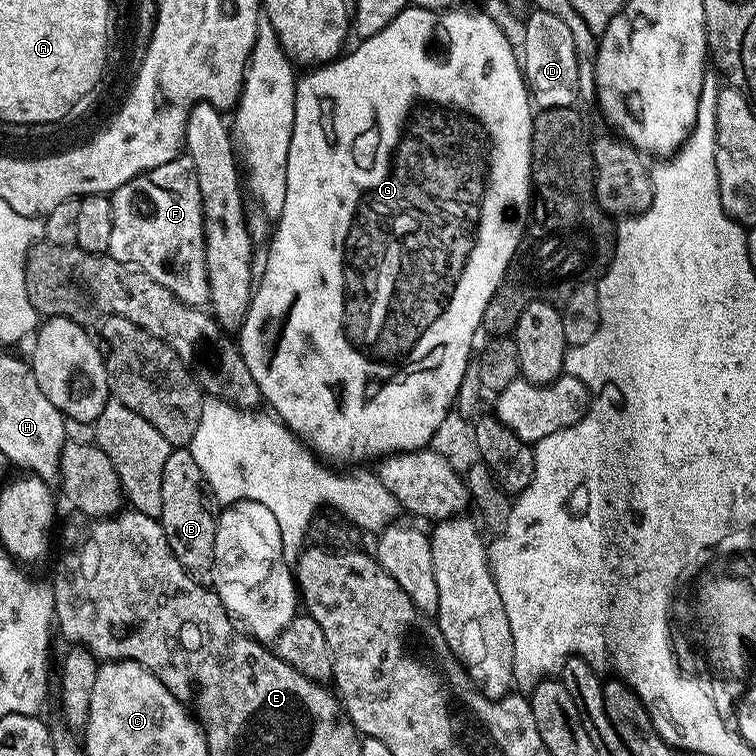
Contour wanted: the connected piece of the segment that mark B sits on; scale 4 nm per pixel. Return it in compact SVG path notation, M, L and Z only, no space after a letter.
M177 447L170 454L170 458L166 458L166 470L162 470L162 514L158 519L174 558L178 558L178 562L182 562L189 574L201 582L211 577L214 566L214 538L218 516L215 511L212 513L212 508L214 509L214 504L205 485L202 470L198 470L198 462L194 462L194 454L187 447Z

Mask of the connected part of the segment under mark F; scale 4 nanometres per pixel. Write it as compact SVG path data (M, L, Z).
M182 154L177 160L166 162L166 166L158 166L154 170L138 174L130 182L118 186L115 192L111 193L110 199L112 201L112 213L114 214L114 226L110 229L110 246L107 255L113 256L115 260L123 264L138 266L140 271L150 278L154 278L154 282L158 282L170 289L184 304L189 304L195 308L204 308L210 300L208 295L208 271L206 270L206 242L204 241L204 199L200 197L198 178L191 158L186 154Z

